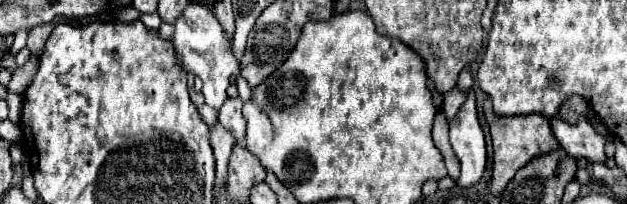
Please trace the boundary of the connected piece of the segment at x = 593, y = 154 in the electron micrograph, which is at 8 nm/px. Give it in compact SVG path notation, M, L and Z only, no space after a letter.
M558 117L550 119L550 127L554 137L558 139L560 147L572 155L572 157L586 157L592 163L604 163L606 153L604 145L611 133L596 133L596 129L590 125L588 119L580 119L578 125L570 125Z

